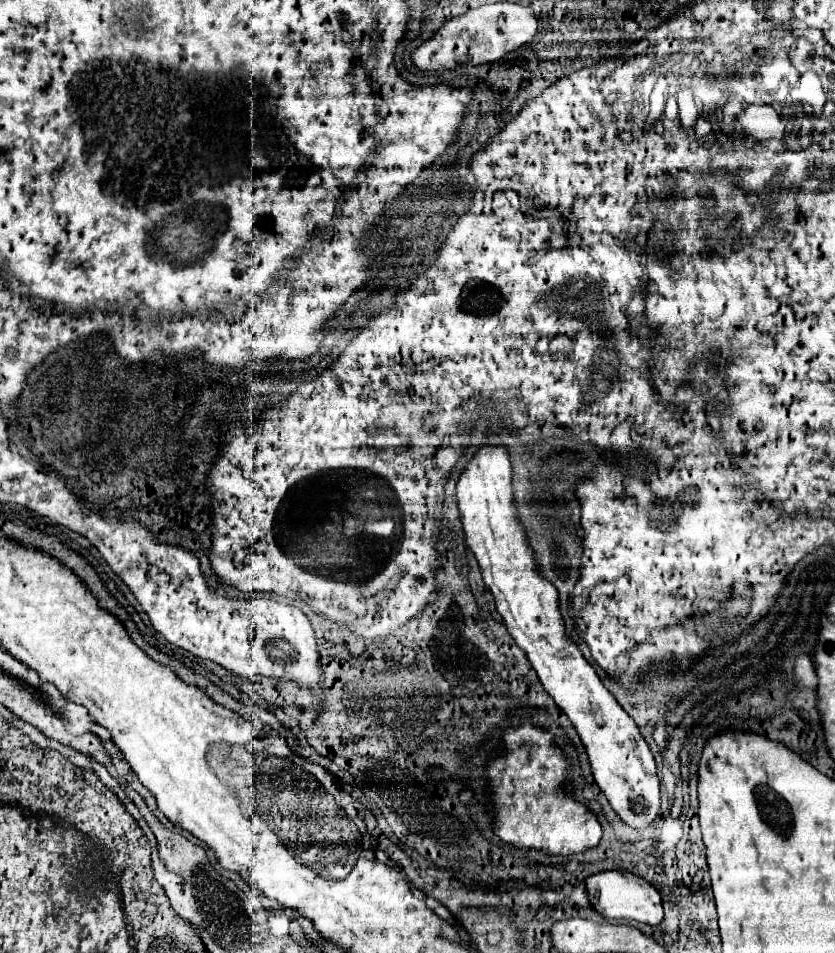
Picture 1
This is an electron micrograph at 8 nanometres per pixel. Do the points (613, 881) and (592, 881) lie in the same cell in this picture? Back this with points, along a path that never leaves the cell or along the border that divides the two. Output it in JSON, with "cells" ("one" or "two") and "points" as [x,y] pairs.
{"cells":"one","points":[[593,880]]}

